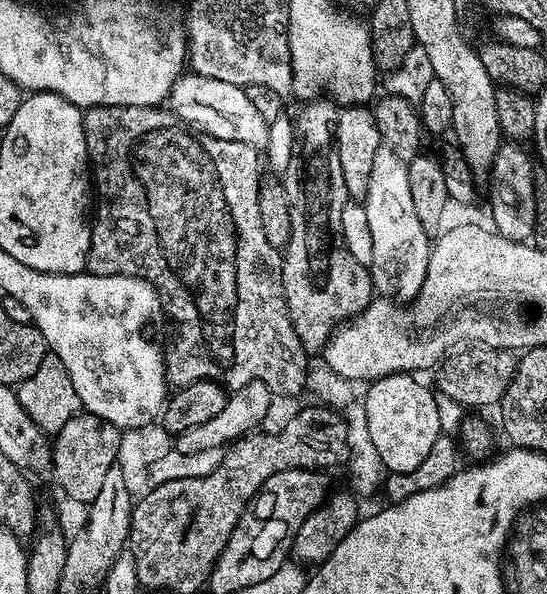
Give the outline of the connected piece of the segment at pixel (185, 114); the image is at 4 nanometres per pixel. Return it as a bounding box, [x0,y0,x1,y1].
[166,72,269,148]

